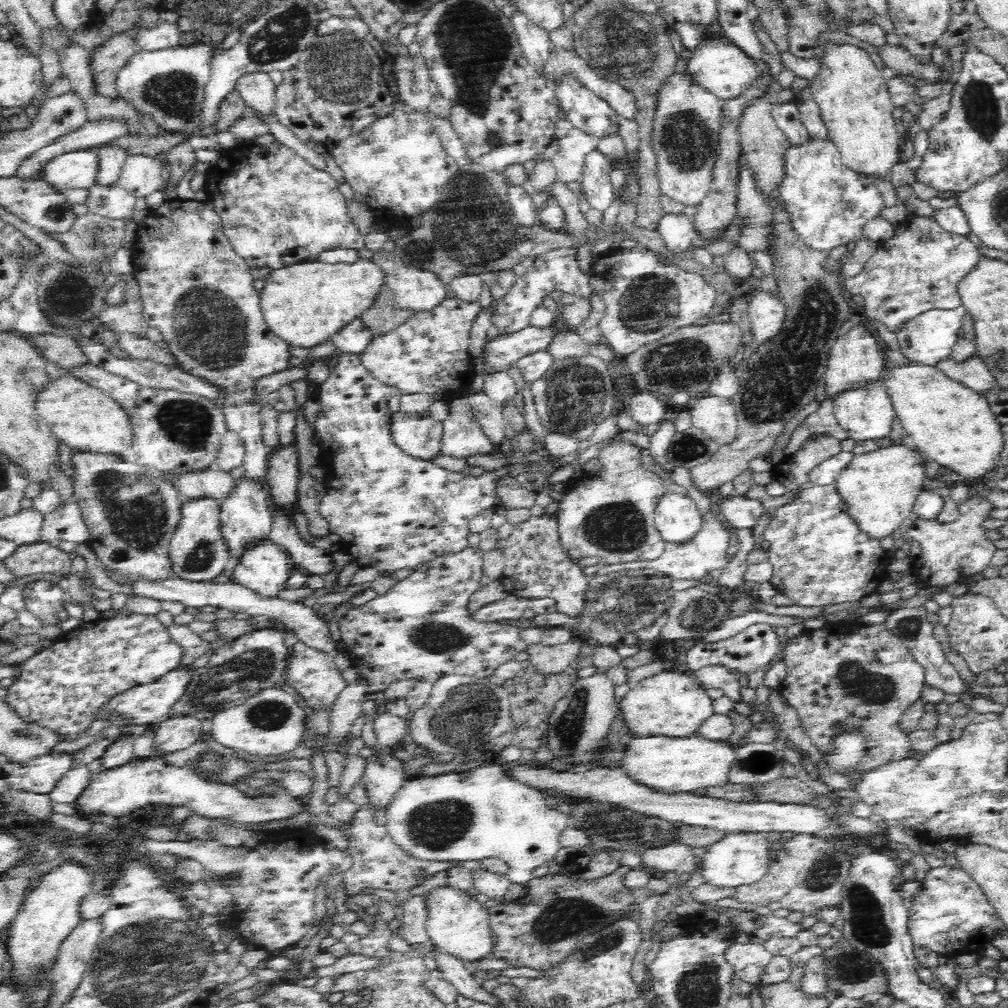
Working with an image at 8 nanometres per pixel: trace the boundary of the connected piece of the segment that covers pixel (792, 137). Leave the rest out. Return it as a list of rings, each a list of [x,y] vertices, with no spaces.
[[[797,101],[776,103],[773,105],[773,117],[778,128],[786,134],[793,146],[807,145],[811,140],[808,129],[801,121],[801,112]]]

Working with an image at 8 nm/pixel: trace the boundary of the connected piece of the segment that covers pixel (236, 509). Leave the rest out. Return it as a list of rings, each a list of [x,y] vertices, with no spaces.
[[[245,476],[242,477],[238,482],[236,492],[232,492],[221,503],[221,533],[226,547],[228,547],[228,555],[230,555],[222,579],[228,580],[233,575],[235,566],[248,551],[251,551],[251,548],[269,539],[271,522],[272,515],[268,510],[268,501],[266,501],[266,492],[263,487],[260,484],[253,484]]]

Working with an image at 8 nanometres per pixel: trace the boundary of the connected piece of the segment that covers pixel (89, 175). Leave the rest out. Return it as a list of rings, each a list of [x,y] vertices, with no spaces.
[[[90,149],[67,152],[53,158],[43,168],[43,179],[58,190],[89,189],[98,172],[97,153]]]

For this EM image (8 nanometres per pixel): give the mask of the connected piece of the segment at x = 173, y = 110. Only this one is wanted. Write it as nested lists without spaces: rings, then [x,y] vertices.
[[[204,42],[189,47],[180,45],[174,50],[141,50],[118,71],[114,80],[116,99],[132,105],[140,114],[150,116],[162,130],[188,140],[206,126],[203,124],[205,86],[211,76],[213,55],[210,45]]]

